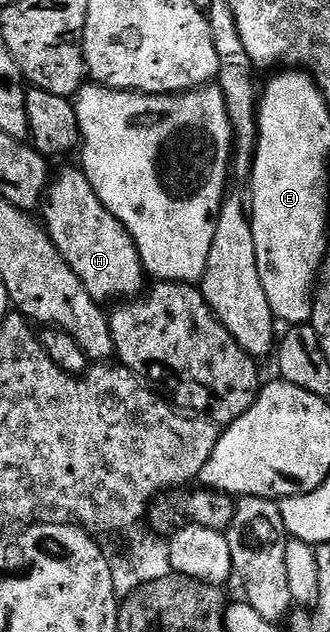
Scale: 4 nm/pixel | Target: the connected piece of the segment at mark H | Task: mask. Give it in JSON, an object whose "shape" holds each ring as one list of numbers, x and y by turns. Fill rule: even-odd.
{"shape":[[63,167,54,172,47,185,47,194,43,196,42,211,42,226,61,257,65,257,69,269,77,273,77,281,85,285,89,297,97,301,130,301,144,290,143,262,133,237,125,225,105,209,82,169]]}

